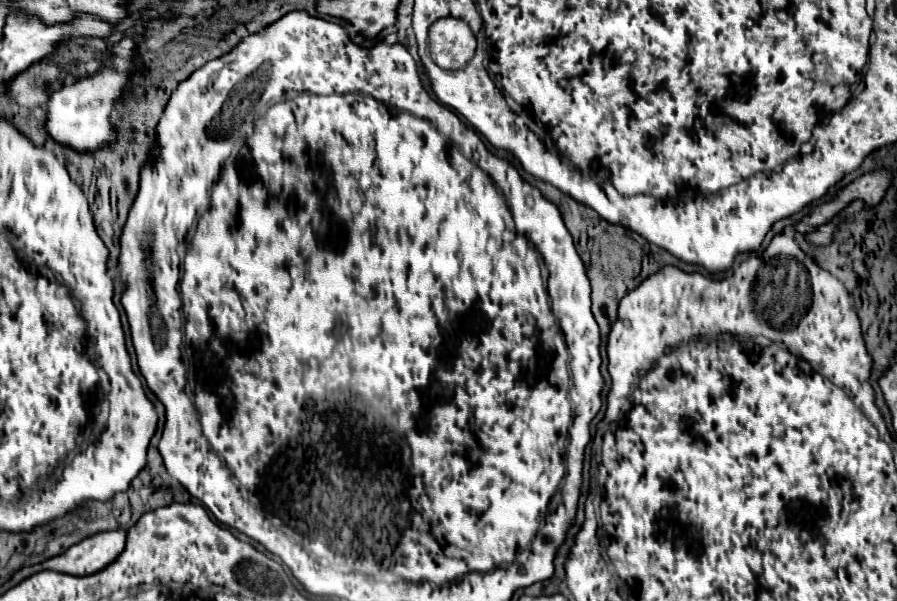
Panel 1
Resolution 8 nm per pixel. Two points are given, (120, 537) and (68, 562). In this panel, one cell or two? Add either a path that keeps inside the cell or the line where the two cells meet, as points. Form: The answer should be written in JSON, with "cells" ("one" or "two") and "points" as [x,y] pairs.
{"cells":"one","points":[[72,566]]}

